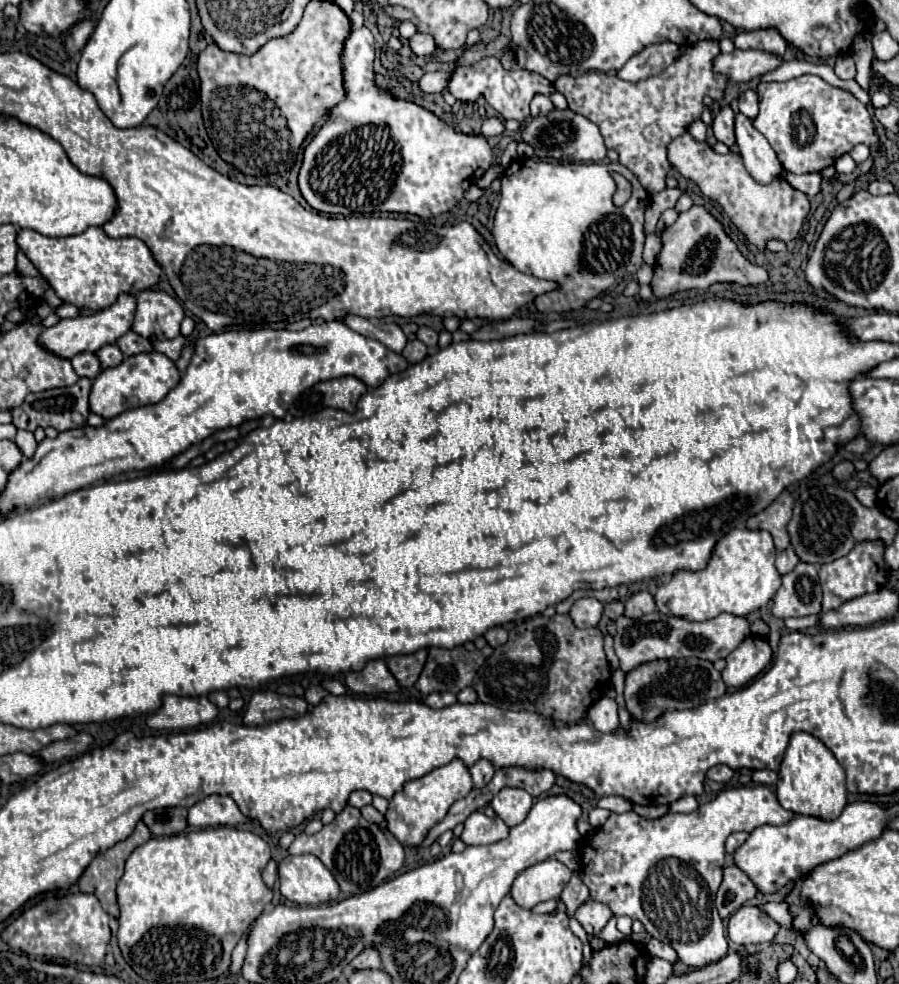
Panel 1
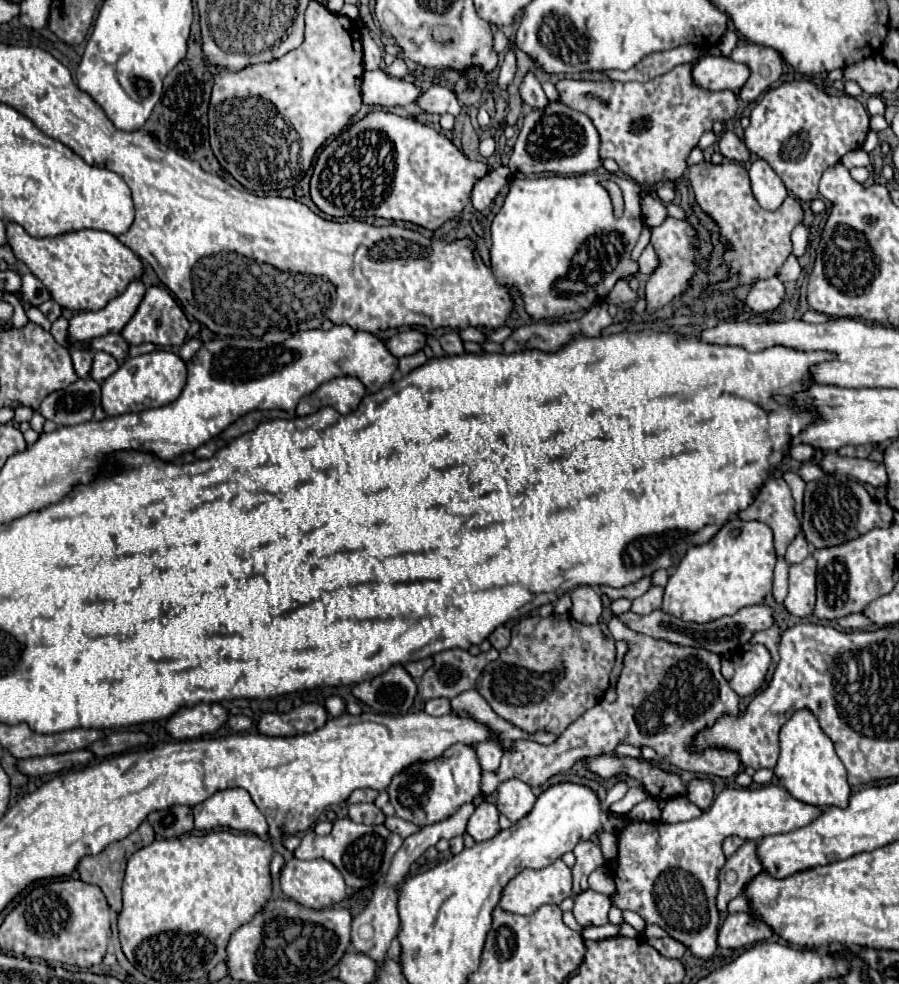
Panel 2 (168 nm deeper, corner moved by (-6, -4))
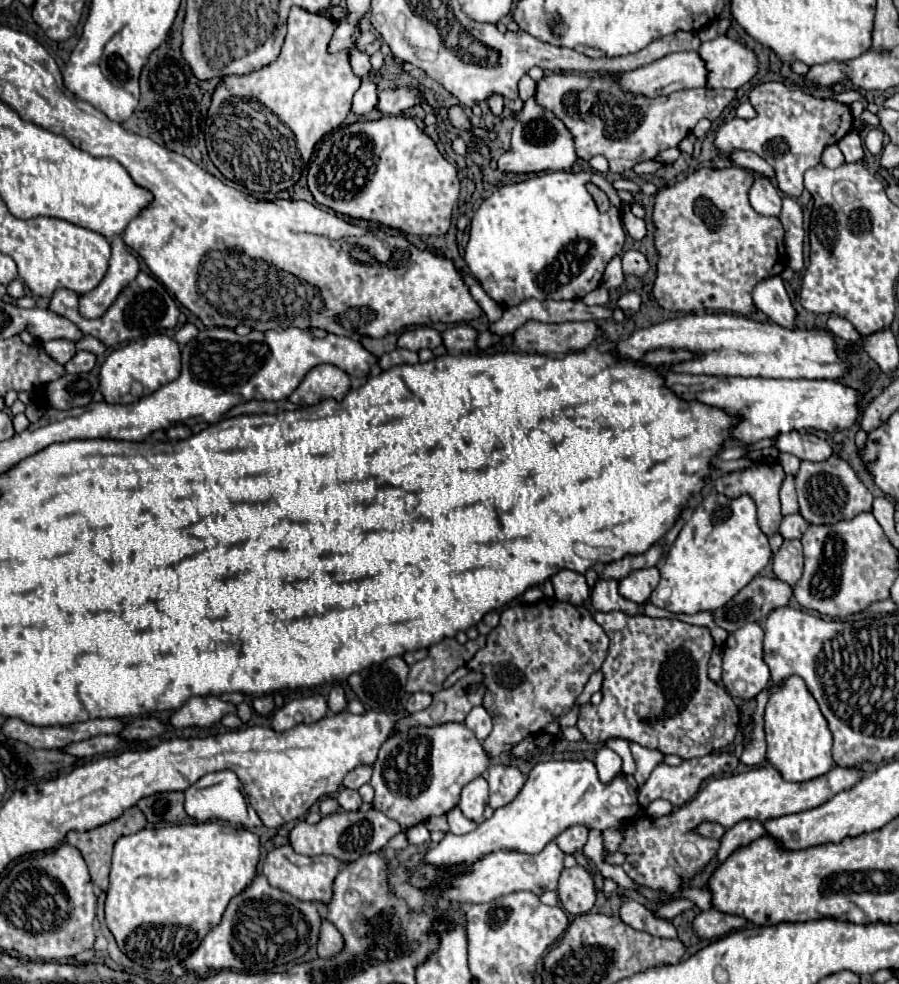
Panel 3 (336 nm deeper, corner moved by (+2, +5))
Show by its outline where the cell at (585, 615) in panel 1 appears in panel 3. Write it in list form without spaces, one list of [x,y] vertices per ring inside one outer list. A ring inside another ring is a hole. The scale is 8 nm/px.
[[[560,571],[552,577],[552,585],[556,591],[556,599],[572,603],[572,605],[584,605],[584,601],[590,597],[590,587],[586,585],[584,575],[576,571]]]

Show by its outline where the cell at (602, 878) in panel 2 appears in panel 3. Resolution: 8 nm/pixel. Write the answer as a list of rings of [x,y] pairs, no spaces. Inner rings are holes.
[[[622,897],[622,905],[620,905],[620,919],[634,927],[636,931],[646,931],[654,937],[662,937],[662,939],[676,939],[676,929],[670,921],[662,921],[656,919],[642,903],[630,899],[630,897]]]

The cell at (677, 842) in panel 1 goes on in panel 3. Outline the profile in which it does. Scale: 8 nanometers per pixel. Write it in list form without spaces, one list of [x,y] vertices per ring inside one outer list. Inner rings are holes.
[[[768,765],[738,775],[712,779],[704,789],[698,791],[692,801],[688,801],[688,805],[674,809],[670,815],[660,819],[638,817],[628,823],[622,833],[624,841],[618,847],[618,851],[626,855],[622,867],[634,883],[666,893],[668,901],[674,901],[676,893],[686,889],[696,873],[702,873],[710,859],[716,855],[716,841],[706,839],[694,831],[700,823],[712,821],[720,823],[722,827],[734,827],[738,821],[744,819],[756,819],[764,823],[782,815],[808,811],[832,799],[838,791],[854,787],[860,777],[862,775],[858,769],[834,767],[828,775],[822,775],[820,779],[812,779],[808,783],[790,783],[784,781],[772,765]]]

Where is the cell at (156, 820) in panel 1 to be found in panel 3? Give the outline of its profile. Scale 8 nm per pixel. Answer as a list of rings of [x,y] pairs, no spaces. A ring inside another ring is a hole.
[[[158,793],[138,801],[138,809],[146,815],[152,825],[180,823],[186,819],[184,811],[184,793]]]

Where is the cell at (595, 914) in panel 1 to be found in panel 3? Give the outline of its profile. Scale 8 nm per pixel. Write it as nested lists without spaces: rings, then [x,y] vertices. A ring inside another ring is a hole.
[[[582,865],[564,869],[556,891],[564,911],[570,915],[584,915],[594,907],[596,901],[594,881],[592,875]]]

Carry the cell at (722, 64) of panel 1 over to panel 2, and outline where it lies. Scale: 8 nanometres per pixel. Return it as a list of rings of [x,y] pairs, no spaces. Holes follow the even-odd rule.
[[[704,56],[692,66],[692,80],[704,90],[732,90],[744,86],[748,78],[748,68],[744,64],[732,62],[730,58]]]

